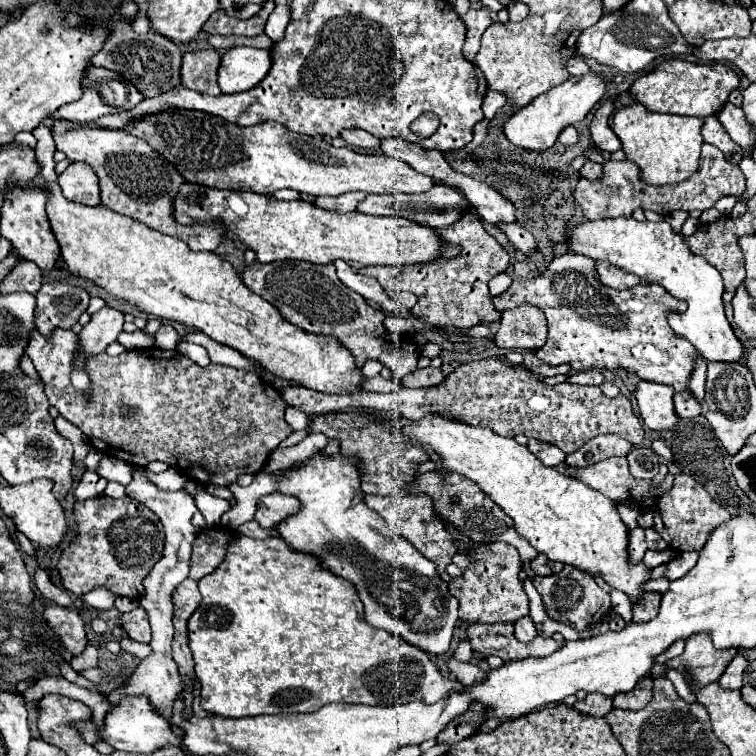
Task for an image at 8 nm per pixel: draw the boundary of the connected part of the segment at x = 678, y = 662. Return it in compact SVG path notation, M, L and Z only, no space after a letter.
M696 633L686 641L686 649L680 657L664 663L654 665L652 679L666 673L666 669L680 671L686 681L690 683L690 689L696 691L708 683L714 683L720 679L720 673L728 667L728 663L738 655L738 647L730 649L716 649L712 645L712 639L708 633Z

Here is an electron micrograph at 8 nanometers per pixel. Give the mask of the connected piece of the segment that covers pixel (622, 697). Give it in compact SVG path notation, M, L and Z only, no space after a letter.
M642 679L632 691L628 691L628 693L618 693L618 695L614 697L614 709L638 711L638 709L642 709L650 699L652 699L652 681L650 681L650 679Z

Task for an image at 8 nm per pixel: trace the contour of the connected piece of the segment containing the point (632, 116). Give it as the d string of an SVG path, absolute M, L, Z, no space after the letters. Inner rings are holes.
M642 103L626 105L612 115L612 131L620 137L626 157L642 169L642 179L648 185L674 185L686 181L698 169L700 147L704 143L700 133L702 123L702 119L694 117L654 113Z

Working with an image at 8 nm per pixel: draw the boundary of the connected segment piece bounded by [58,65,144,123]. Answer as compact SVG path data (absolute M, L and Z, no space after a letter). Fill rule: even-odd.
M92 65L92 67L86 69L86 75L84 75L84 93L82 93L82 97L78 101L74 101L74 103L62 105L58 109L58 115L64 121L84 123L84 121L94 121L96 117L102 117L102 115L128 111L128 109L136 107L142 99L144 99L144 95L130 81L126 81L120 73Z

